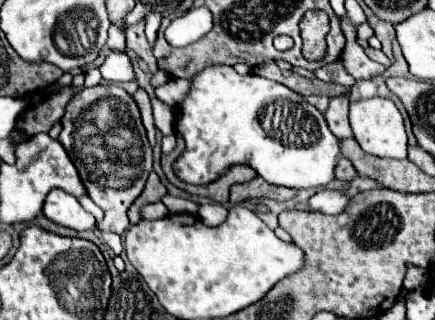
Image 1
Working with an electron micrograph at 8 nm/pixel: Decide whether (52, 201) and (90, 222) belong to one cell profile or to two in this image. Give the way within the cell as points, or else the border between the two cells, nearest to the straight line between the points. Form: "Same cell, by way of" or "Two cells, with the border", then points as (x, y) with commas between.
Same cell, by way of (72, 208)

